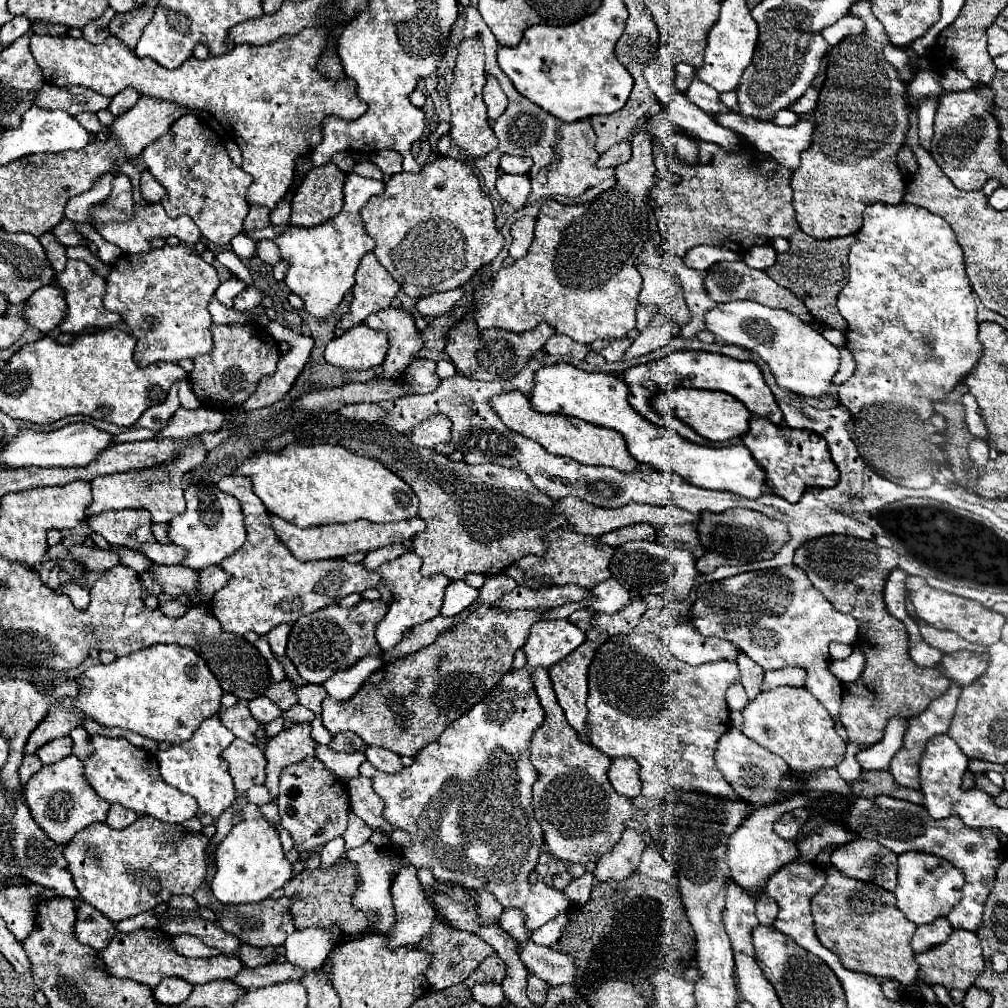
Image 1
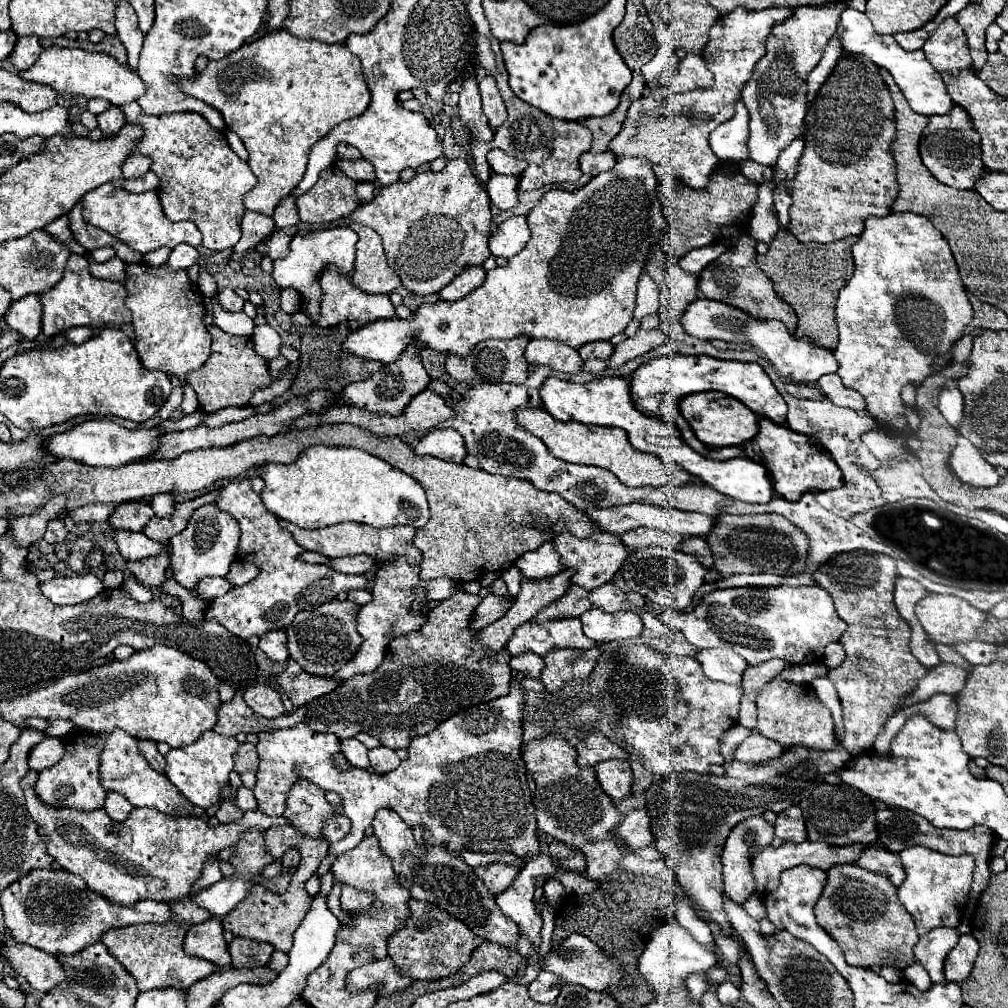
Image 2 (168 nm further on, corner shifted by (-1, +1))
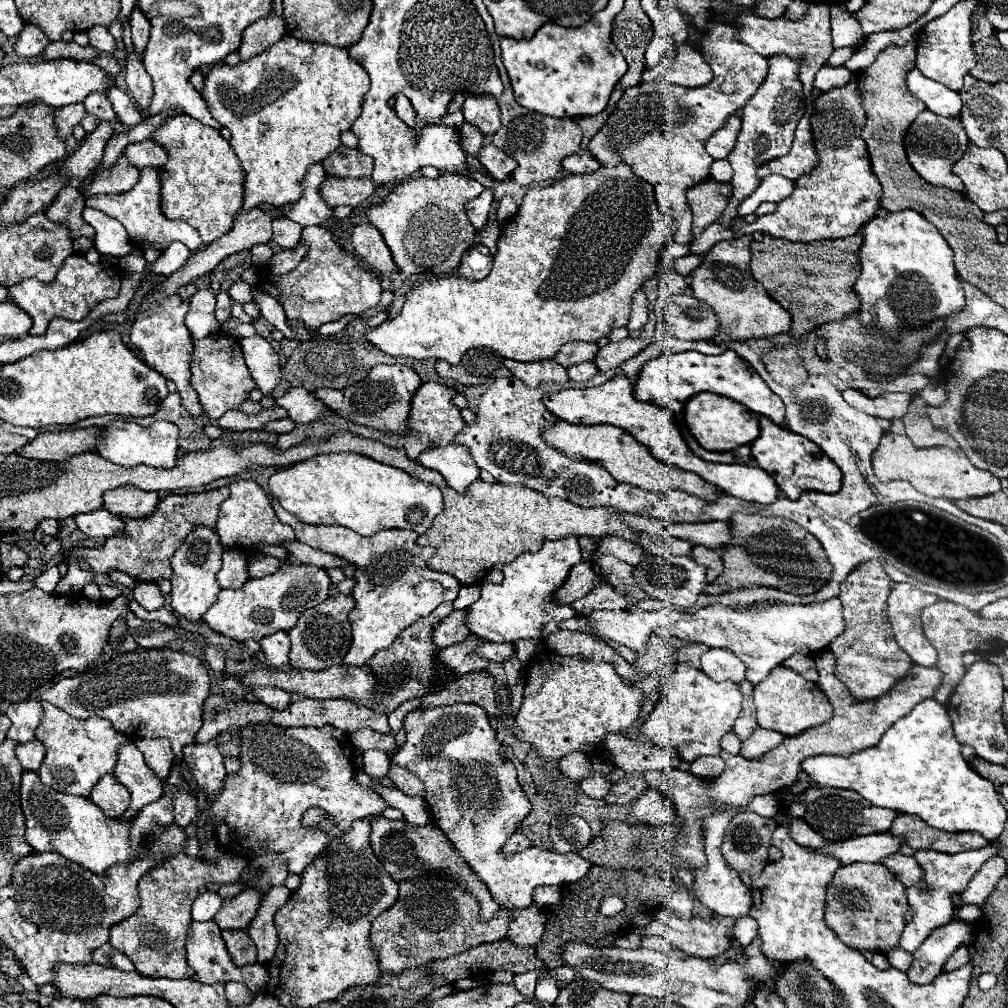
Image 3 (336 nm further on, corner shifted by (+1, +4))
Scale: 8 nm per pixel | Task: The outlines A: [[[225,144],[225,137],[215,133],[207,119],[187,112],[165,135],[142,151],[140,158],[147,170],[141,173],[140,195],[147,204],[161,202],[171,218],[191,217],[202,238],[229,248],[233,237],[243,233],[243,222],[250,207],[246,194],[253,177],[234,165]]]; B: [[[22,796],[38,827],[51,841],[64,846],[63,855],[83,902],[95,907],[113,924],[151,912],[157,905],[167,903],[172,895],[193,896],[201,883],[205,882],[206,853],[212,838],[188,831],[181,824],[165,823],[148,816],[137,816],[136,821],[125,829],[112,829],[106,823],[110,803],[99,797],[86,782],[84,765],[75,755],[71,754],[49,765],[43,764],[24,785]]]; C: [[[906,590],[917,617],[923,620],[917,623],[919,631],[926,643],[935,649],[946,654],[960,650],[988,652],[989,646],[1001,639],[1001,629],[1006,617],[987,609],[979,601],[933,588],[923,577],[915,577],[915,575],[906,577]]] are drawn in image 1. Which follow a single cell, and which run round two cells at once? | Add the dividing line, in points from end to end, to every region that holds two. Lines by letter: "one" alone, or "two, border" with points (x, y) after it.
A: two, border (147, 170), (166, 191), (161, 201)
B: two, border (105, 822), (93, 822), (89, 826), (82, 828), (64, 846)
C: two, border (923, 621), (936, 628), (953, 631), (961, 637), (971, 642), (983, 644), (987, 648)

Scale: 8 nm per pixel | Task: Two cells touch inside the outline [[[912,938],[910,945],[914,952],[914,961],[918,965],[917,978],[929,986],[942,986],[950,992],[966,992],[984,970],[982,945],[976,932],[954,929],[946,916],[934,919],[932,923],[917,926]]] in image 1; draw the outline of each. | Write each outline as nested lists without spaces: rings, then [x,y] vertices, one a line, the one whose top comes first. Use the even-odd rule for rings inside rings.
[[[946,916],[934,919],[932,923],[917,926],[917,931],[910,941],[913,952],[922,953],[944,943],[953,929]]]
[[[953,929],[944,943],[922,953],[914,953],[914,961],[918,965],[918,980],[929,986],[942,986],[950,992],[954,990],[966,992],[975,984],[975,980],[985,967],[979,938],[975,931],[966,929]]]

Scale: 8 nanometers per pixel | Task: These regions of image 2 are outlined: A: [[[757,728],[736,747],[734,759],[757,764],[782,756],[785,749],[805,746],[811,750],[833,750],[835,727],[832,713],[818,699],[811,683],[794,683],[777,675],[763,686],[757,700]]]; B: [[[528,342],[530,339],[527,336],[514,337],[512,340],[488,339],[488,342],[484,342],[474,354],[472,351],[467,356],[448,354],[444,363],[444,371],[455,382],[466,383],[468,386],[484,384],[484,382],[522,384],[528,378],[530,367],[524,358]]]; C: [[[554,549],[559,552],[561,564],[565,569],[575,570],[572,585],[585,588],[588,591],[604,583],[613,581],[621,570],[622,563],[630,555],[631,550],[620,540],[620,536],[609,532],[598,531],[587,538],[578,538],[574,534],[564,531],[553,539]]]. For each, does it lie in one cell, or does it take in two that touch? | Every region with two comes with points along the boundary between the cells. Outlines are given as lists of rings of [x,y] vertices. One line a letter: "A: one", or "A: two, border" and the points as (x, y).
A: two, border (755, 731), (774, 739), (784, 749)
B: one
C: one

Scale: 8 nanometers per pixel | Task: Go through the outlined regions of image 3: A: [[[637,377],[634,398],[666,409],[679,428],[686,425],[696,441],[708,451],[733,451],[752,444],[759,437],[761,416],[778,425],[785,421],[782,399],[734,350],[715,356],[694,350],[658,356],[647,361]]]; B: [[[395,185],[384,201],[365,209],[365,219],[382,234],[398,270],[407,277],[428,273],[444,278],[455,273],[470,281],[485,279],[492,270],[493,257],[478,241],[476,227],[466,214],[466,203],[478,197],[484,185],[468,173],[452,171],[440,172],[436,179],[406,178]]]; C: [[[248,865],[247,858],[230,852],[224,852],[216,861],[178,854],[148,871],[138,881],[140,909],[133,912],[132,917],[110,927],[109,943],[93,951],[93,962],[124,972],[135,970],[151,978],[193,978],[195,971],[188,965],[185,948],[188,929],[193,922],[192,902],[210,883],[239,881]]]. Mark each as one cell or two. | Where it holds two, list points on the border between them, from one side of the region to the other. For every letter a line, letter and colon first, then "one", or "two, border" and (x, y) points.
A: two, border (760, 416), (732, 398), (702, 391), (694, 394), (682, 408), (682, 418), (686, 424)
B: two, border (478, 241), (461, 257), (455, 272)
C: two, border (109, 941), (131, 960), (135, 969)

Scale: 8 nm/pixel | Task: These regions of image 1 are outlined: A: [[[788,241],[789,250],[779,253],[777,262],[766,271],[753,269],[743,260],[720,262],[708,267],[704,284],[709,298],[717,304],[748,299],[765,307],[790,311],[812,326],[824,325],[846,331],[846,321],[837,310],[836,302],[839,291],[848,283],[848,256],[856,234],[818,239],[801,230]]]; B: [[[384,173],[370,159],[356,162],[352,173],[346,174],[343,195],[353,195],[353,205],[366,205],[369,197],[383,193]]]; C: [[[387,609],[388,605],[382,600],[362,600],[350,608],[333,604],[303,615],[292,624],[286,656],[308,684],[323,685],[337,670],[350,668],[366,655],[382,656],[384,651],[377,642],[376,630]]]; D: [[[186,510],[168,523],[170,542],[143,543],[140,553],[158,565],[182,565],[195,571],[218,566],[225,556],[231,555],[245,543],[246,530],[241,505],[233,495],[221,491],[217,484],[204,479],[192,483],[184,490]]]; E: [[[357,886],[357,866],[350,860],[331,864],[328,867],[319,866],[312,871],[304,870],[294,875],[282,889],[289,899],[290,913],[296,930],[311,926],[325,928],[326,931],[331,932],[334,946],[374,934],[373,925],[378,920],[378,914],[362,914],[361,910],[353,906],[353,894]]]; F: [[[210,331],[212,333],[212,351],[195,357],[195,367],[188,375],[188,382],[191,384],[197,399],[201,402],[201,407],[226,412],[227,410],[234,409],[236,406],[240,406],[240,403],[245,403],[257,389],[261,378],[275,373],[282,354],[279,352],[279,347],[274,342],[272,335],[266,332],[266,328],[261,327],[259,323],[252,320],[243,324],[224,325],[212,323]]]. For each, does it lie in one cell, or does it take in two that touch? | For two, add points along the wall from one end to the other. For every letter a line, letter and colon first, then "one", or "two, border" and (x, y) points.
A: two, border (766, 271), (775, 281), (788, 288), (805, 305), (805, 308), (819, 324)
B: two, border (353, 172), (368, 177), (382, 181)
C: one
D: two, border (170, 542), (180, 545), (187, 553), (181, 563)
E: one
F: one

